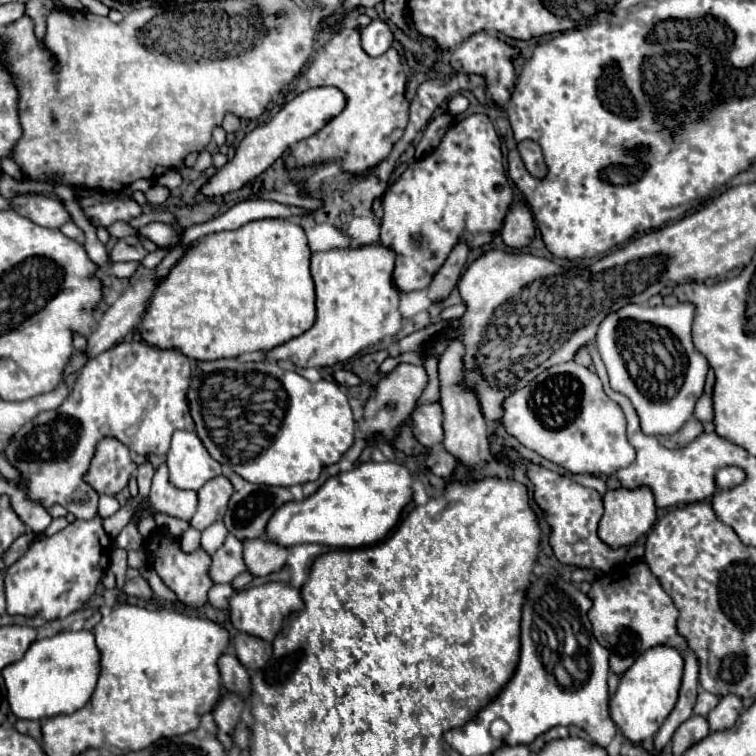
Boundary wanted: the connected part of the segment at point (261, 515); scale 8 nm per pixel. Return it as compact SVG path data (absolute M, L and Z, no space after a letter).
M225 467L223 473L231 479L233 487L235 487L235 493L229 501L229 509L225 513L225 527L231 535L235 535L239 541L247 541L247 539L257 539L257 537L263 537L265 535L265 529L267 529L267 523L269 519L273 517L273 513L283 507L285 503L293 501L293 495L289 493L287 487L271 487L271 485L255 485L255 483L249 483L245 481L241 475L237 475L233 469Z

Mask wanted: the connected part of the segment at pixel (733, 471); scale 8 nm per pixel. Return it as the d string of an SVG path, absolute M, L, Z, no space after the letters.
M723 467L715 473L715 483L719 489L731 489L737 487L739 483L743 483L745 473L739 467Z

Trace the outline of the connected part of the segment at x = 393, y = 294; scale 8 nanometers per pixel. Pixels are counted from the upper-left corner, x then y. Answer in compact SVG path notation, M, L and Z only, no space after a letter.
M379 243L359 249L333 249L311 255L311 277L317 291L317 319L303 335L267 351L271 361L291 361L297 369L331 367L347 361L363 349L373 347L383 337L393 337L401 329L399 291L391 275L395 253Z

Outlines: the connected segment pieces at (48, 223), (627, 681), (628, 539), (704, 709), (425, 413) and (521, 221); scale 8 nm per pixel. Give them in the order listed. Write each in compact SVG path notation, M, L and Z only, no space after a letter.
M39 193L15 195L11 199L11 205L19 215L23 215L43 227L63 227L71 219L69 211L65 209L65 205L59 199L39 195Z
M667 645L651 647L649 651L645 651L645 655L641 655L641 659L633 663L633 667L629 667L629 671L625 671L619 689L609 703L609 711L611 719L615 721L615 725L619 727L619 731L627 741L639 743L657 733L661 723L675 707L681 677L683 677L683 657L679 655L677 649Z
M647 485L635 487L635 489L627 489L627 487L619 487L615 491L607 491L603 495L603 503L605 503L605 515L599 523L599 537L615 547L623 547L623 545L631 545L635 543L641 535L647 535L657 519L657 505L655 505L655 497L653 491Z
M699 691L699 697L697 697L697 705L695 705L695 715L707 715L715 705L719 703L719 697L713 695L713 693L707 693L707 691Z
M439 401L423 403L411 415L411 429L415 439L429 449L443 443L441 423L443 423L443 411Z
M515 203L511 207L511 211L505 217L501 237L503 237L505 245L511 247L511 249L523 249L533 241L535 223L533 223L533 215L531 215L527 205Z

